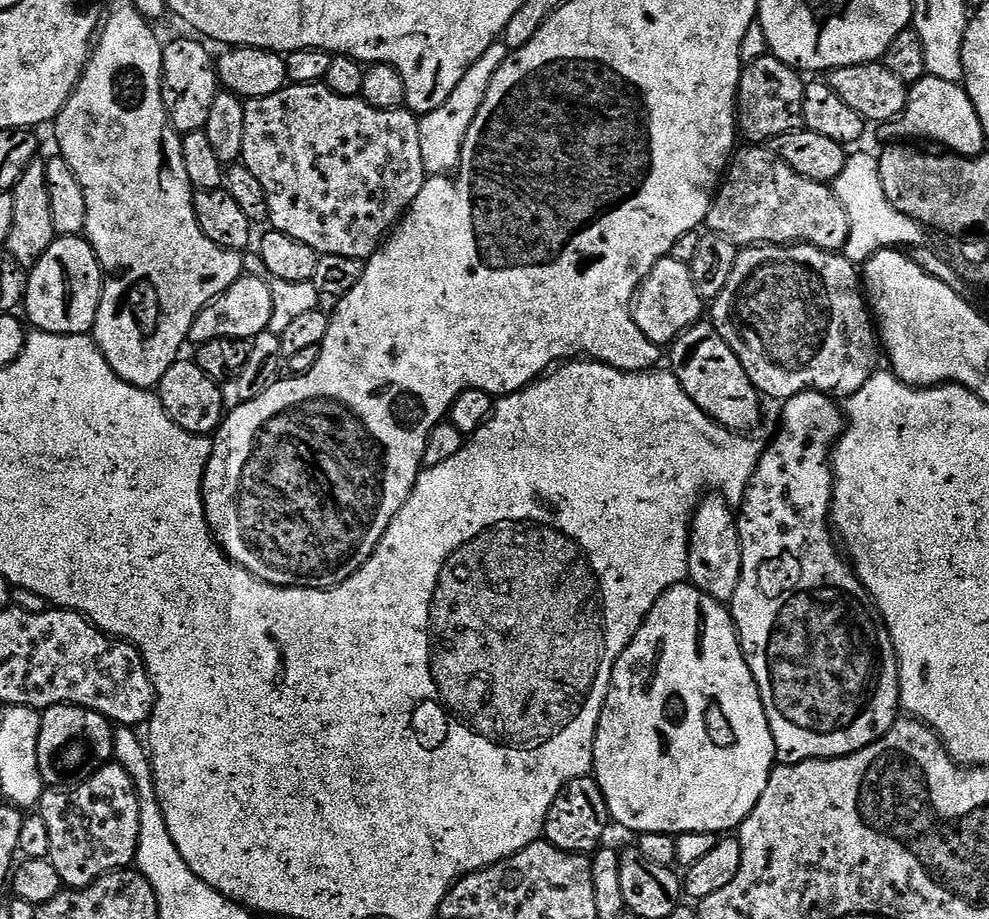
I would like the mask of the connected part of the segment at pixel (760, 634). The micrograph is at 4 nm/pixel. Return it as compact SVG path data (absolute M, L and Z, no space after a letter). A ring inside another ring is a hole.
M803 392L794 398L783 401L782 408L784 413L780 416L780 429L776 432L776 437L760 453L760 461L754 470L754 474L750 478L750 482L746 486L746 494L744 500L738 505L738 519L736 529L740 535L740 545L742 546L742 578L738 578L738 590L734 594L730 605L732 613L732 622L736 625L736 634L740 637L740 648L744 652L746 662L750 666L750 674L754 674L754 682L760 691L760 701L766 710L766 718L770 726L770 734L774 738L774 746L776 747L776 758L780 764L797 764L798 762L806 762L807 760L831 760L834 756L849 756L858 750L862 750L866 746L870 746L878 738L882 738L882 734L886 734L890 730L890 726L894 726L894 722L898 719L898 713L901 711L900 706L900 675L898 674L898 662L894 654L894 642L890 642L890 630L886 630L882 614L878 610L878 606L872 601L872 595L866 590L866 586L862 586L862 582L856 577L856 569L852 567L847 555L842 551L841 545L838 543L837 537L834 535L833 525L830 523L832 514L832 486L834 477L832 475L832 454L836 446L837 440L844 434L846 427L846 416L840 408L835 404L837 401L833 399L827 392Z

